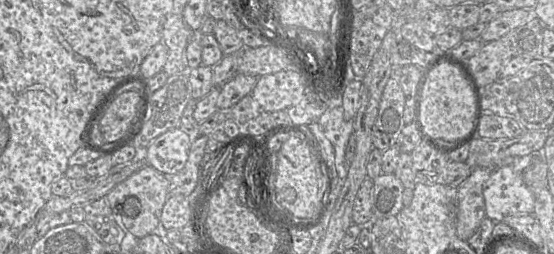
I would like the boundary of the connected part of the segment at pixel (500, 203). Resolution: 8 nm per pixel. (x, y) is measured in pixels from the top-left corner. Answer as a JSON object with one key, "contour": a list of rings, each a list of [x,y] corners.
{"contour":[[[513,165],[492,171],[484,185],[486,216],[495,222],[534,212],[535,198],[522,172]]]}

